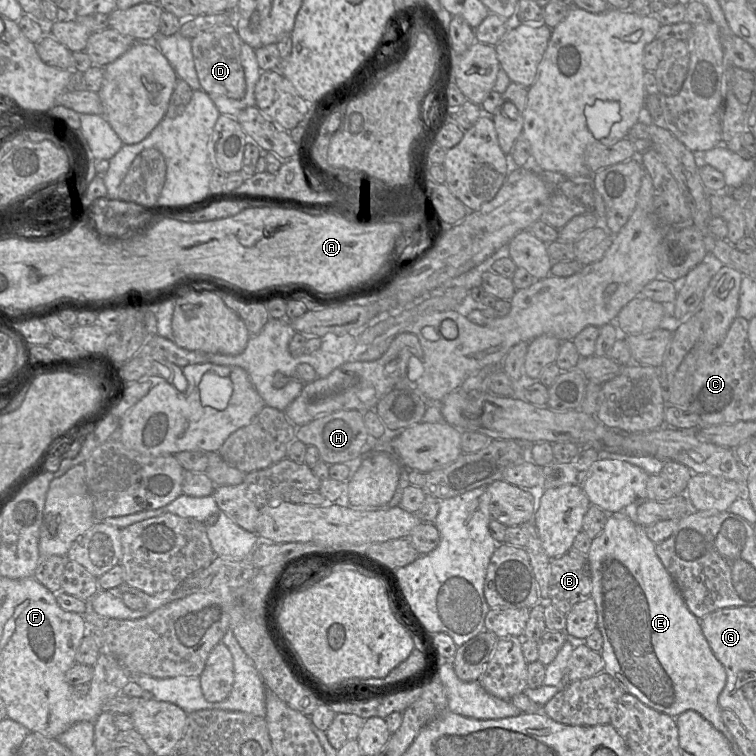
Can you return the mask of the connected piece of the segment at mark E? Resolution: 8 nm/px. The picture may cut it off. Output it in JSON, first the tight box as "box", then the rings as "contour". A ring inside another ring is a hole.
{"box":[587,513,732,744],"contour":[[[613,513],[602,532],[592,539],[587,557],[592,577],[591,598],[597,610],[597,629],[603,637],[600,654],[605,663],[604,672],[612,676],[625,693],[659,712],[674,718],[687,710],[698,712],[732,744],[718,703],[726,684],[726,671],[713,654],[702,632],[700,619],[686,606],[655,548],[656,544],[647,537],[644,527],[624,513]]]}

